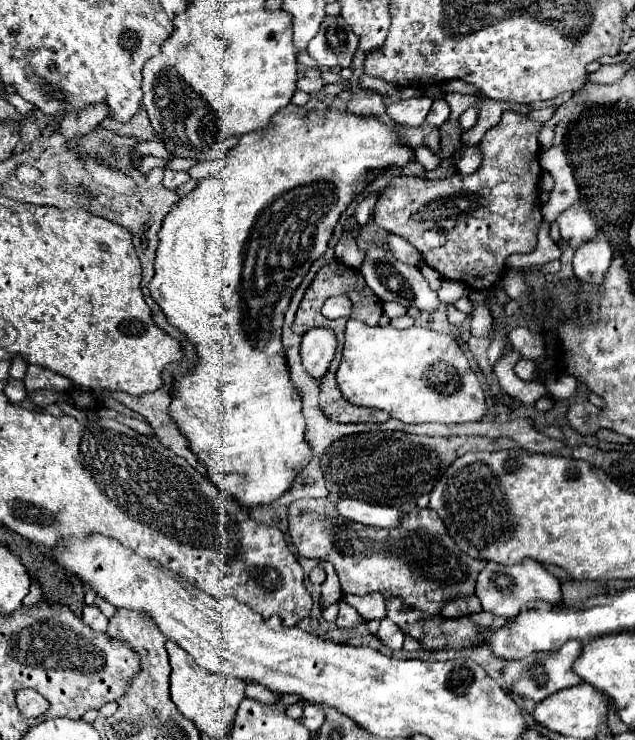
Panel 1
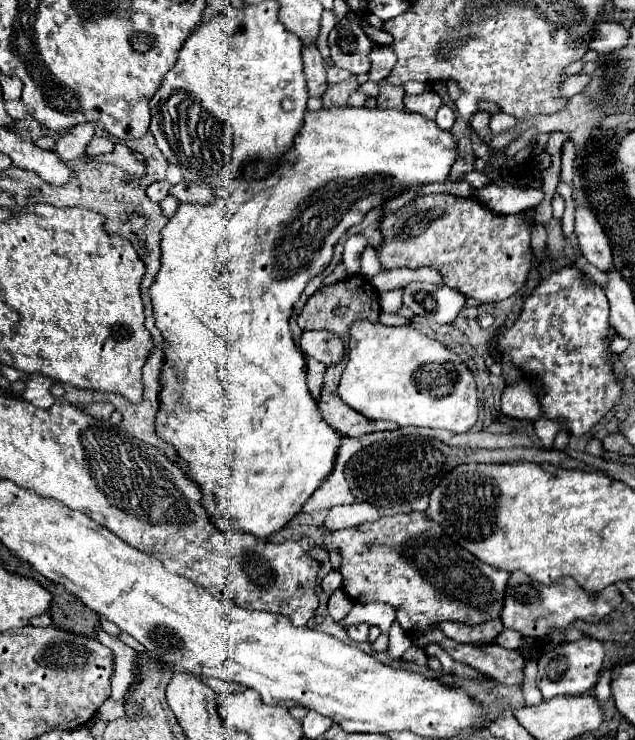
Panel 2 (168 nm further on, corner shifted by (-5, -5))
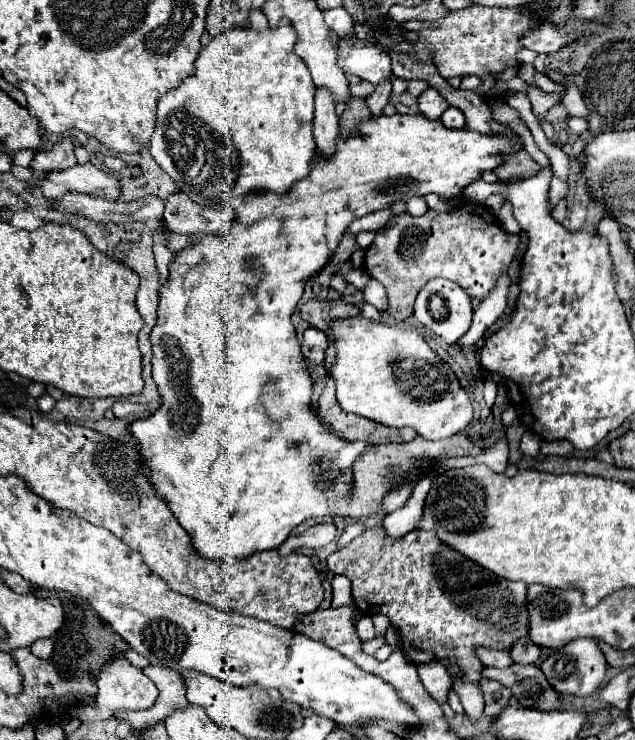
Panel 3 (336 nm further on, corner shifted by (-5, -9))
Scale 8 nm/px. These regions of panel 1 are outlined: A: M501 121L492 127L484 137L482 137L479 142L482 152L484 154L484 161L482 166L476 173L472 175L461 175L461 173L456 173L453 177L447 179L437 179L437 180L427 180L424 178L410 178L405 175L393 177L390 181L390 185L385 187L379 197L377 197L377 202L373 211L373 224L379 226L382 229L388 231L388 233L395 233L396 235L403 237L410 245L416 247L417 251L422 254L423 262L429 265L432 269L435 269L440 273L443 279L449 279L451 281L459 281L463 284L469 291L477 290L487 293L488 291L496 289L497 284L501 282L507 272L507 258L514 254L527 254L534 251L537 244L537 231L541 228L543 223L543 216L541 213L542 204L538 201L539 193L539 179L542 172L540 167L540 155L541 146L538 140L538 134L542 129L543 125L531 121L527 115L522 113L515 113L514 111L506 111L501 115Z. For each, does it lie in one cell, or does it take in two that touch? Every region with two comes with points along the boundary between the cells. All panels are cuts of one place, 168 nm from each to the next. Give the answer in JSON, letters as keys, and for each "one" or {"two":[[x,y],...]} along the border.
{"A":"one"}

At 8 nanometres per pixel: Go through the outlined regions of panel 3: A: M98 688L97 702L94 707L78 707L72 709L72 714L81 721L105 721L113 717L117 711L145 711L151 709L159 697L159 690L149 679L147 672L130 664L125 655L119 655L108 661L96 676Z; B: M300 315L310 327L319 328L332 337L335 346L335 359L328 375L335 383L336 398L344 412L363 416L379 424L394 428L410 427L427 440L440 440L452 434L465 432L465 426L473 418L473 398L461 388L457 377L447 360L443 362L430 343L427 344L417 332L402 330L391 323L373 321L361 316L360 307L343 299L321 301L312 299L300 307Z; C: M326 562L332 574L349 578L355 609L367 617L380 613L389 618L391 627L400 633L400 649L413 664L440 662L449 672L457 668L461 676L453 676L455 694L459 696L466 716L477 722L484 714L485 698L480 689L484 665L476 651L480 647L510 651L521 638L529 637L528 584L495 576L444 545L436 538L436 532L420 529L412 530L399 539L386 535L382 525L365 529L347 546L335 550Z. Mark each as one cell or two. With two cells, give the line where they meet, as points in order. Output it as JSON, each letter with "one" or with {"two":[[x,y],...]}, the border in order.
{"A":"one","B":{"two":[[360,315],[335,318],[327,326],[327,333]]},"C":"one"}

